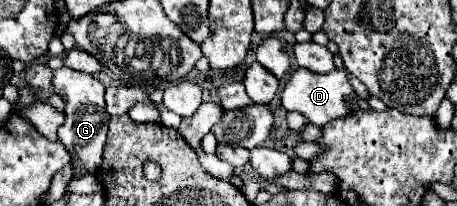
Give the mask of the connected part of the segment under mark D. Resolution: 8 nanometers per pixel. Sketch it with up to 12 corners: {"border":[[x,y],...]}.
{"border":[[298,68],[282,106],[324,126],[358,110],[344,68]]}

